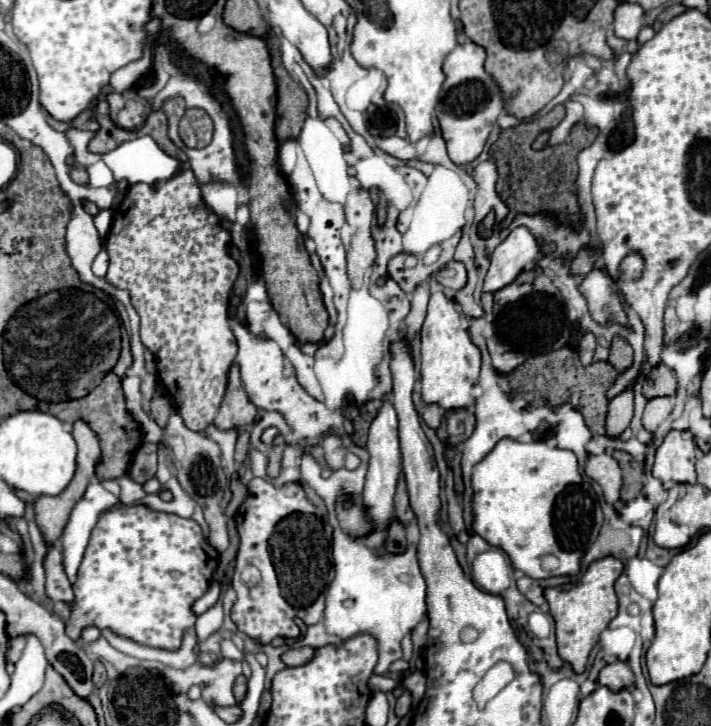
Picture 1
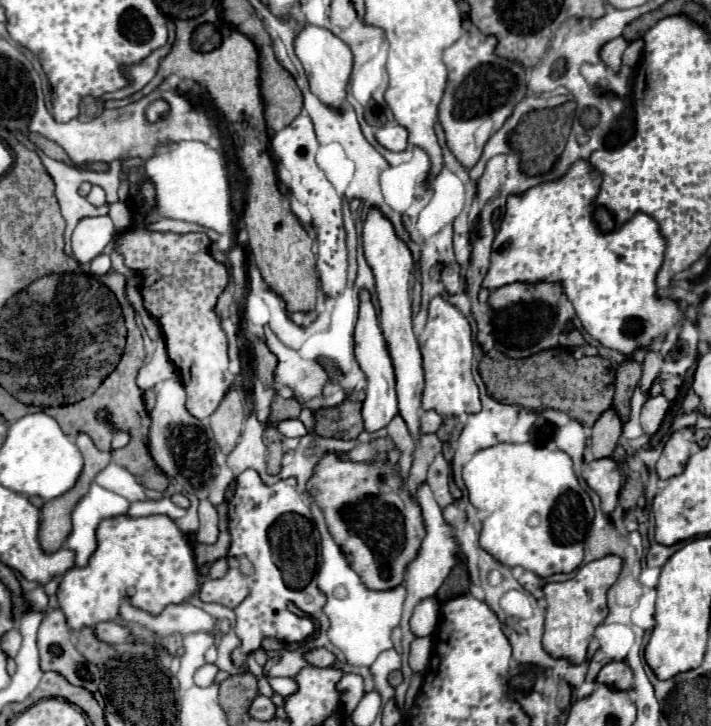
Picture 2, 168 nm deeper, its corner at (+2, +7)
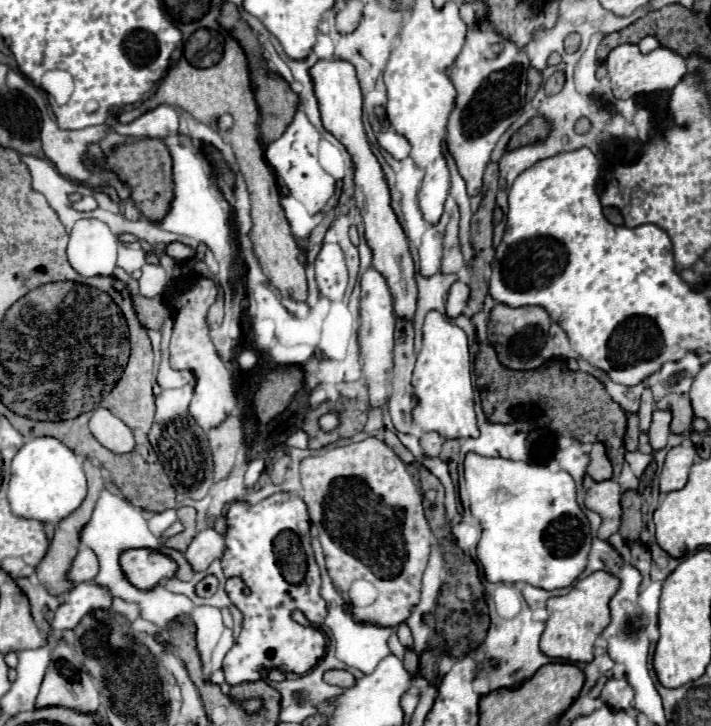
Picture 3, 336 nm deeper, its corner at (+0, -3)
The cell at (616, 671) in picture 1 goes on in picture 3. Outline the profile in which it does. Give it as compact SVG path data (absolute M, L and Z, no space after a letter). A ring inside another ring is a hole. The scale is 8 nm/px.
M610 678L600 694L602 702L608 704L610 708L614 710L626 710L632 706L632 700L634 700L634 690L632 686L622 678L622 680L616 680L616 678Z

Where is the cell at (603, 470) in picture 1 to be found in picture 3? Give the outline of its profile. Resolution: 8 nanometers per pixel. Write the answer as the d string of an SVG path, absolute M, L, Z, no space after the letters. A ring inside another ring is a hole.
M614 480L596 482L586 492L586 508L592 512L598 512L602 518L602 526L598 530L600 540L608 540L614 532L618 532L620 526L620 486Z

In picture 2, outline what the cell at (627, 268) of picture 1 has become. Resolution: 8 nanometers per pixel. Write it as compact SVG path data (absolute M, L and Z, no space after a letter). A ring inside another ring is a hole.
M576 162L558 182L540 184L522 196L510 196L506 216L492 244L490 270L482 286L496 290L512 282L562 282L562 288L574 304L582 326L592 334L592 338L600 340L606 348L620 350L630 356L636 348L648 346L656 336L664 336L670 328L674 328L682 320L684 312L670 298L656 298L654 280L666 248L656 220L646 214L636 214L620 230L610 234L600 232L592 220L598 186L600 176L590 168L590 164Z

